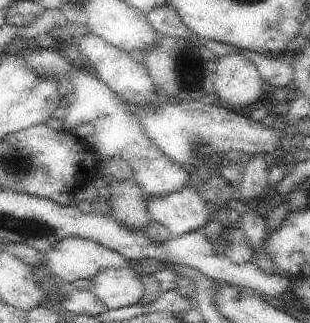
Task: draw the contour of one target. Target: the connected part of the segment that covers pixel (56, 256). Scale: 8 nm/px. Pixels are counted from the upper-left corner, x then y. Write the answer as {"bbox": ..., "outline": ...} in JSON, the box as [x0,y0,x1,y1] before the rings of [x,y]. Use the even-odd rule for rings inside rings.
{"bbox":[45,236,129,284],"outline":[[[69,236],[54,243],[45,256],[48,259],[48,269],[61,281],[70,284],[77,279],[90,280],[107,268],[129,266],[129,260],[118,251],[79,236]]]}

